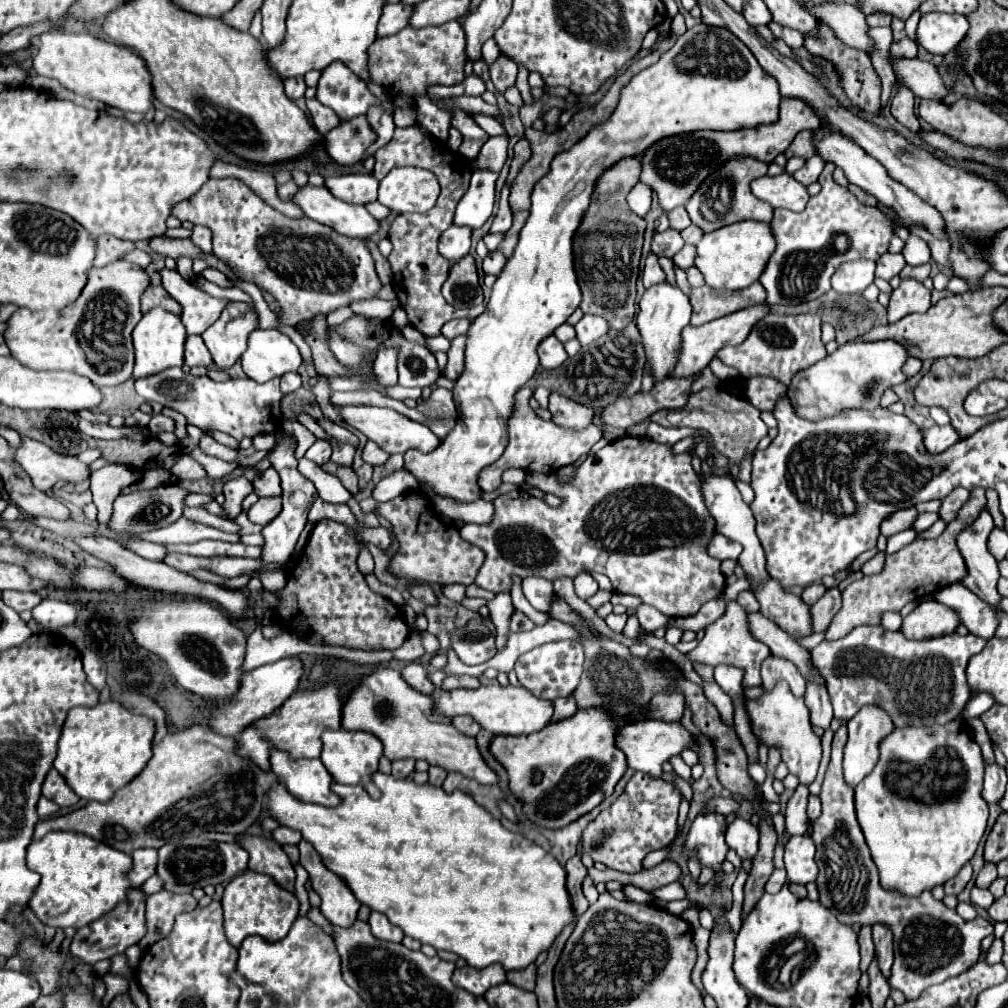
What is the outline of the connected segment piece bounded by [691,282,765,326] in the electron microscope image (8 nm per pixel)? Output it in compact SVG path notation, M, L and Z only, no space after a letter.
M755 282L751 288L731 292L731 290L713 290L709 286L703 288L693 288L691 294L691 306L693 306L693 316L691 324L701 326L705 322L711 322L715 318L727 316L731 312L763 304L765 302L765 288Z

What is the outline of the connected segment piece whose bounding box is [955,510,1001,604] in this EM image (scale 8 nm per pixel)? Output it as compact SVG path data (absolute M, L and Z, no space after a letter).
M983 510L971 526L959 532L955 542L967 564L967 576L961 580L961 584L977 594L981 600L997 604L1001 600L997 592L999 568L997 560L987 550L987 539L992 530L993 518L987 510Z

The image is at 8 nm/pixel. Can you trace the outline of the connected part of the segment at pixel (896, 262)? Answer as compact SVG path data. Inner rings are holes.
M883 254L877 260L877 270L875 270L875 278L883 278L883 280L891 280L893 276L897 276L901 270L905 268L905 260L903 254Z

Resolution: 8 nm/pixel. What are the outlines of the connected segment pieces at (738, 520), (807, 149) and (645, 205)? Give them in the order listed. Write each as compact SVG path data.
M707 476L705 482L703 482L703 496L705 496L705 504L711 512L711 516L715 518L715 530L743 546L739 562L741 562L745 574L753 576L755 582L757 580L765 582L769 576L767 576L767 570L765 570L765 554L763 554L763 548L759 544L759 538L755 534L755 518L751 514L751 508L741 500L741 494L735 488L733 480L723 478L723 476Z
M803 130L795 136L795 140L791 142L791 146L785 150L785 158L791 158L791 156L801 156L801 158L811 158L815 154L815 148L811 144L811 132L809 130Z
M637 182L633 190L627 194L627 204L637 216L645 216L651 206L651 188L643 182Z

